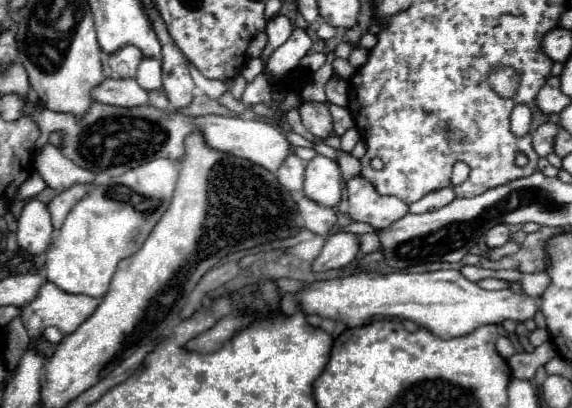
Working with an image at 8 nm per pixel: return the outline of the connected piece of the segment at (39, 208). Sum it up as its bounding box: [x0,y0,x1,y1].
[17,200,51,256]

